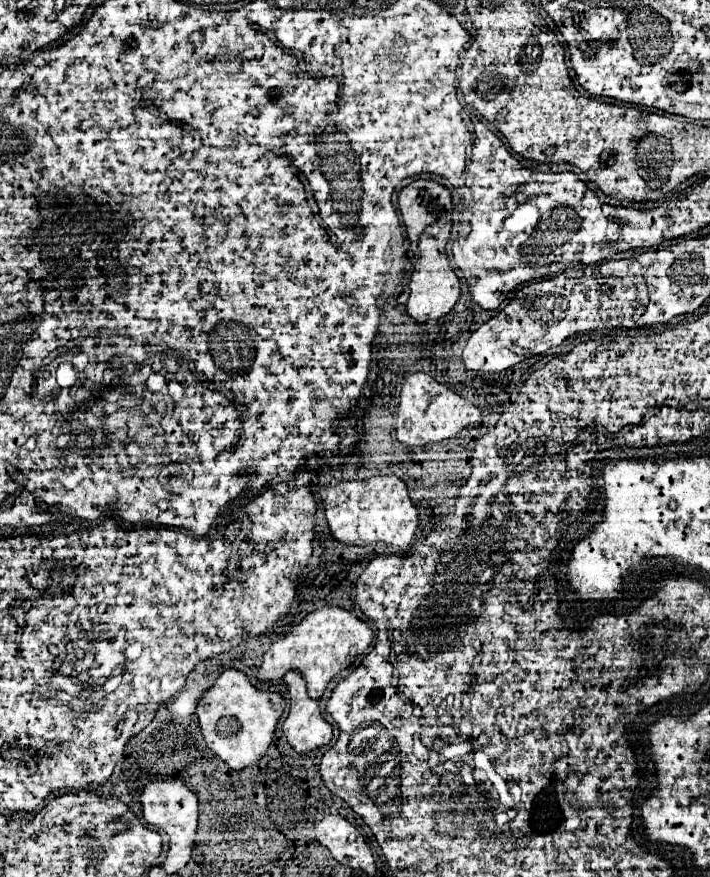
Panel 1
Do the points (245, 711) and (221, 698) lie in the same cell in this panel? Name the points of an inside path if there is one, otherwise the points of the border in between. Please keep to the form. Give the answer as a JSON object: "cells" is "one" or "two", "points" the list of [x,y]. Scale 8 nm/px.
{"cells":"one","points":[[233,709]]}

